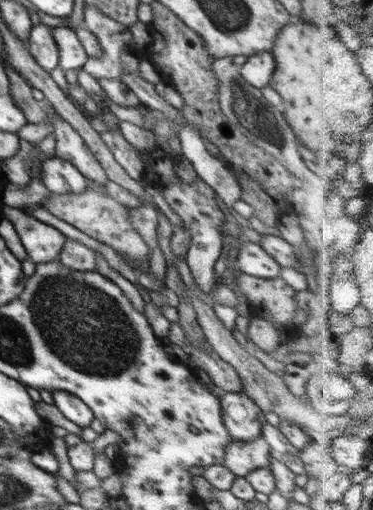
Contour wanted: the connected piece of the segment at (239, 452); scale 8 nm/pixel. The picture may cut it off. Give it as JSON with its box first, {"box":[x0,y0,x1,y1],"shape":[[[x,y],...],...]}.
{"box":[222,436,271,477],"shape":[[[262,436],[256,441],[233,441],[226,446],[222,466],[227,467],[237,477],[245,477],[255,469],[267,467],[271,454],[270,445]]]}

